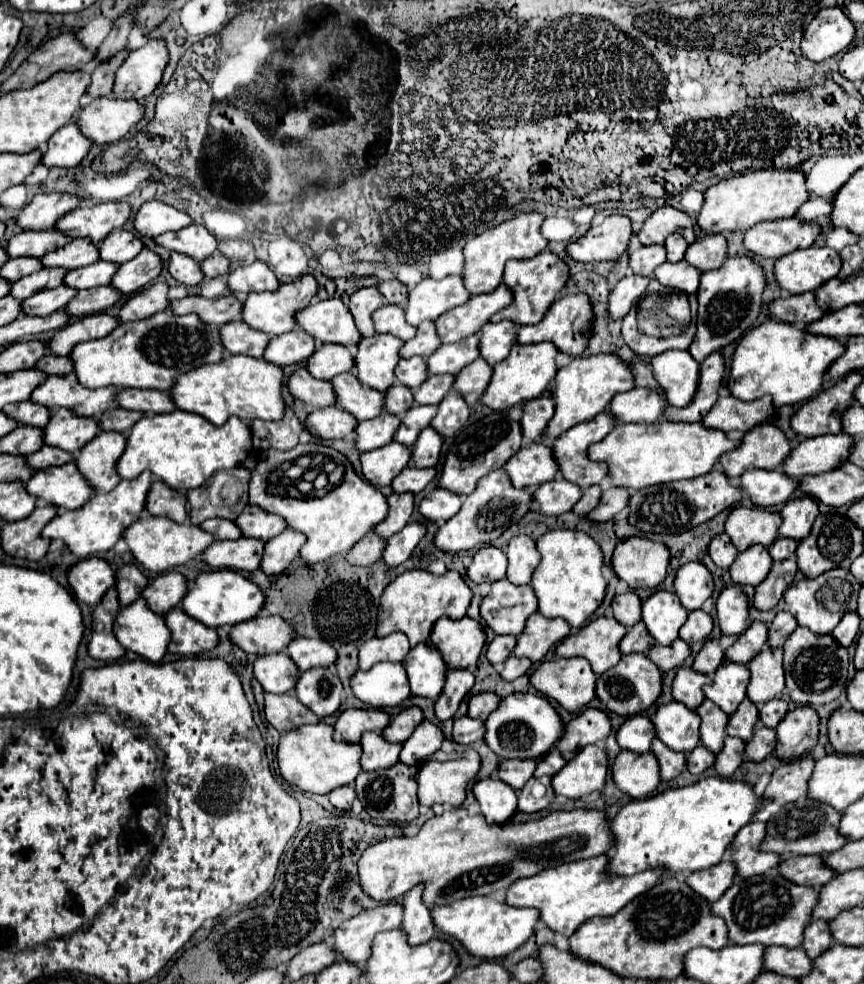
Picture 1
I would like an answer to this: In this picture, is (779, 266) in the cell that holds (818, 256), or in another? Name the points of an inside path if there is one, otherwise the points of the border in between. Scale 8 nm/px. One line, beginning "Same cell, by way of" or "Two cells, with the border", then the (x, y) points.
Same cell, by way of (788, 259)

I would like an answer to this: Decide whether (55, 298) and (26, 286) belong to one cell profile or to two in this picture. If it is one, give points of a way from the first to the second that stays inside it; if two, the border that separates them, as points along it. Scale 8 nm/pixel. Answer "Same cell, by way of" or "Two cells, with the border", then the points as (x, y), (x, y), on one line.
Two cells, with the border (21, 302), (24, 302), (26, 299), (29, 299), (32, 295), (38, 294), (38, 291), (55, 289), (56, 287), (63, 285)

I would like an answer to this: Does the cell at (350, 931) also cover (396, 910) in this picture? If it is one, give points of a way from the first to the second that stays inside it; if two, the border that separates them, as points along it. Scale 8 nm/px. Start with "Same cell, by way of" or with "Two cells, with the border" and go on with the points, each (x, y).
Same cell, by way of (354, 936), (376, 914)

